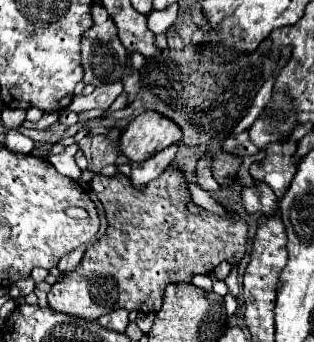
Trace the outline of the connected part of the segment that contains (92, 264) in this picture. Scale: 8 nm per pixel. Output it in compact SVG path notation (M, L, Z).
M176 163L144 191L136 191L120 171L114 177L94 175L90 187L104 205L108 229L90 245L80 265L50 287L48 305L58 313L82 319L98 319L118 307L156 313L168 285L190 283L194 275L206 275L222 261L234 265L244 259L248 225L232 211L228 217L210 211L190 213L186 203L192 195Z

